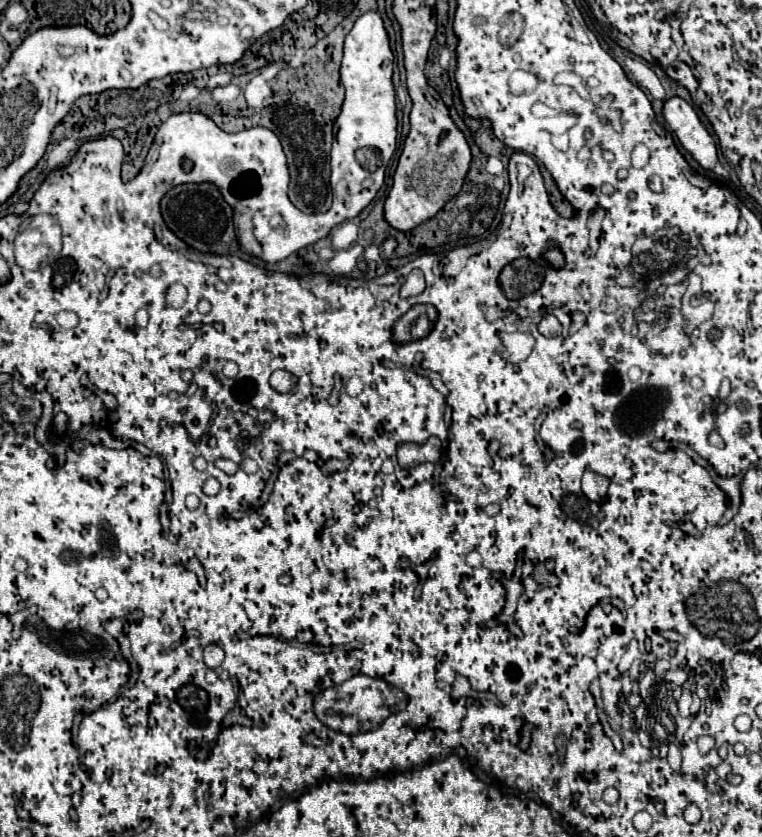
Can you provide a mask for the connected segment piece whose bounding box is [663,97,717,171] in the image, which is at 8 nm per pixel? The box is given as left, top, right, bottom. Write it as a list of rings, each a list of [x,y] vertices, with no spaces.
[[[681,97],[667,99],[663,103],[663,119],[675,131],[685,151],[689,151],[705,171],[711,171],[717,165],[715,141],[685,99]]]

